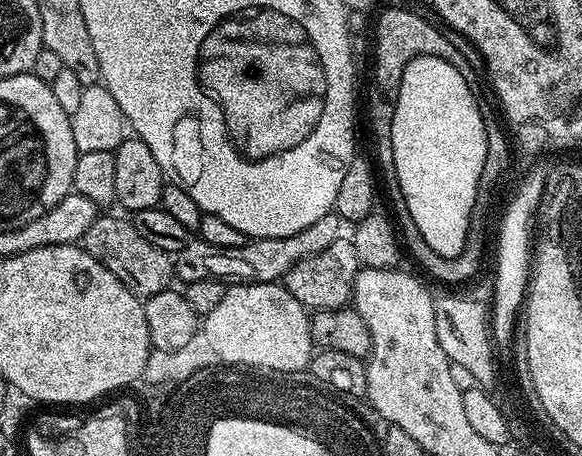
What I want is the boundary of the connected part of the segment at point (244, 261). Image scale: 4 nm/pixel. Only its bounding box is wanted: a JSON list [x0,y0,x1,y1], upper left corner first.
[174,213,342,285]

